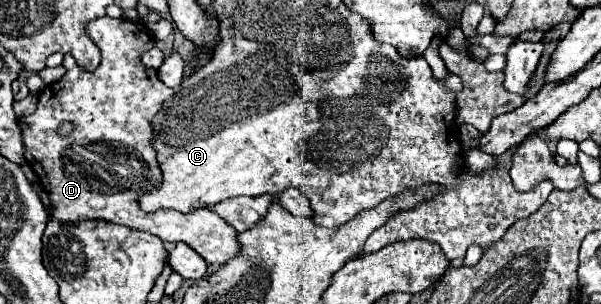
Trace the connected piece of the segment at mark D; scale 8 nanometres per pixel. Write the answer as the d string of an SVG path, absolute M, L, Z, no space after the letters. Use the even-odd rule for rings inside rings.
M100 17L86 31L102 51L100 67L88 73L76 65L72 55L66 55L62 63L66 75L46 85L40 93L36 113L18 119L26 149L24 157L46 189L50 205L54 205L50 209L52 219L70 223L86 219L112 221L148 231L166 243L182 241L198 251L208 265L226 263L238 253L240 245L236 241L236 229L218 217L212 207L198 207L194 213L178 213L174 209L142 213L138 209L138 197L162 185L162 169L158 169L158 159L150 145L154 139L150 121L162 109L164 101L174 95L160 81L157 70L144 67L140 61L140 55L152 49L156 41L148 35L146 27L142 29L124 17ZM66 119L76 123L76 129L70 137L60 137L58 125Z

